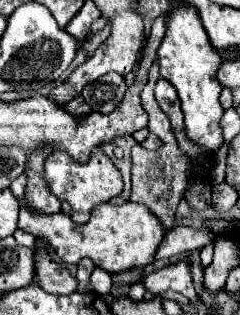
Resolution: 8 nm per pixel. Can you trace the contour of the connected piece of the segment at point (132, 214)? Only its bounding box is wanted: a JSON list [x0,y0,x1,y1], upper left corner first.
[19,200,165,274]

